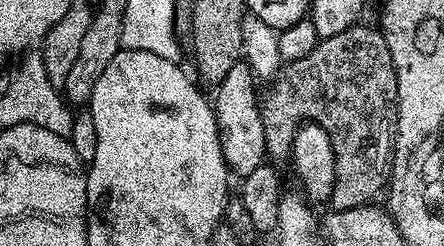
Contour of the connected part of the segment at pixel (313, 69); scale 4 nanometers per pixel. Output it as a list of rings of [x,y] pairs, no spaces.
[[[358,25],[335,33],[335,37],[320,40],[307,53],[293,63],[285,63],[272,80],[273,88],[263,103],[263,133],[265,154],[283,160],[290,154],[292,139],[297,128],[308,121],[318,123],[327,131],[335,155],[335,183],[331,207],[334,211],[355,209],[374,202],[377,194],[384,192],[393,158],[393,137],[397,129],[397,78],[391,61],[391,49],[376,26]]]

